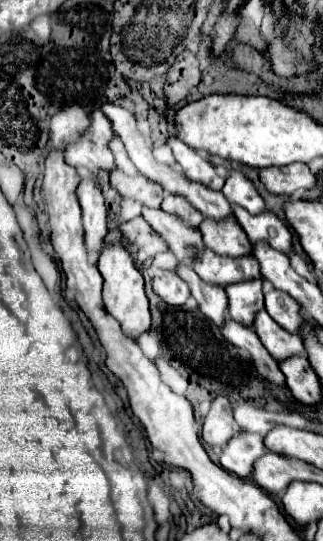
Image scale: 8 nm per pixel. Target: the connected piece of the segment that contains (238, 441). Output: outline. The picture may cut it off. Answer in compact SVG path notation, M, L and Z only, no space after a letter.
M240 431L236 437L232 437L226 445L226 449L220 455L220 463L226 471L246 479L252 475L254 461L260 459L260 455L266 453L264 437L248 431Z

